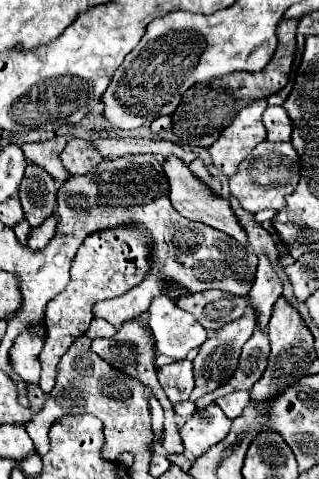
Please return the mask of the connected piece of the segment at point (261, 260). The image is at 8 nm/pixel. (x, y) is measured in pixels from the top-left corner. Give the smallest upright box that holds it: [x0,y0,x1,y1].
[248,253,282,329]

